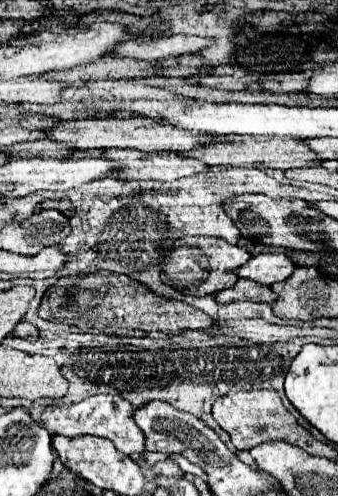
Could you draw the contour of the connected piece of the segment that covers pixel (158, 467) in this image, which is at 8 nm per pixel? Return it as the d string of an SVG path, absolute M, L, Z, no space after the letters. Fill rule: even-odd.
M166 458L166 460L160 460L156 464L150 466L150 472L154 476L168 476L168 478L184 478L184 472L180 470L180 466L172 460L172 458Z

